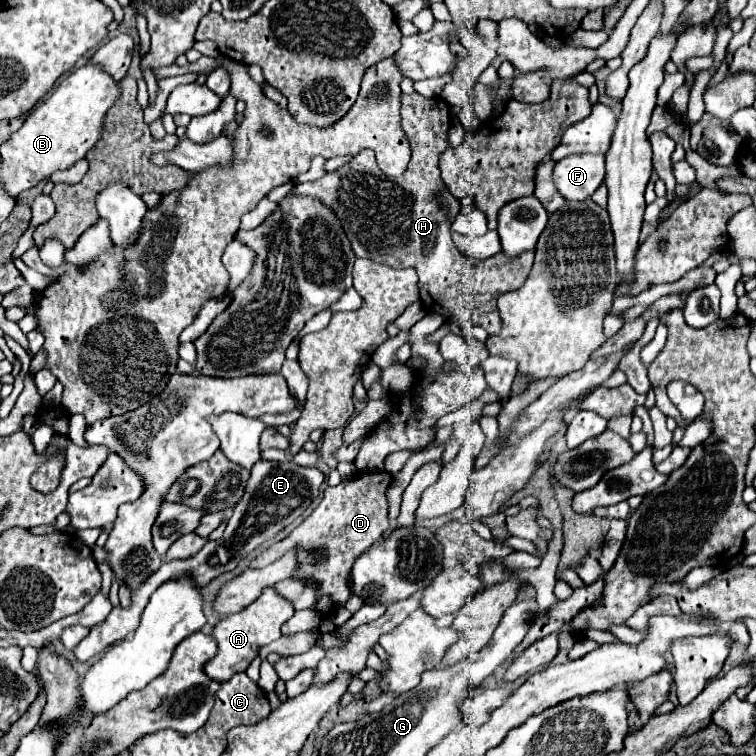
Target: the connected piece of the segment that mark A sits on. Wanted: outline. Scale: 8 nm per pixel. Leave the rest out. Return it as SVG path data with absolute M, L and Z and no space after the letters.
M264 590L264 594L256 602L252 602L248 608L222 618L212 630L212 636L218 642L218 654L208 662L206 674L210 678L226 682L234 674L244 672L250 666L250 662L258 656L258 650L262 646L280 638L280 628L282 624L288 622L288 618L292 618L292 614L294 614L292 602L288 602L276 590Z

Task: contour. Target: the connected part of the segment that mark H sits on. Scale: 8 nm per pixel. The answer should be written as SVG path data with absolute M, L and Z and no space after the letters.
M402 94L400 116L400 128L412 148L412 160L404 172L404 186L380 170L374 150L362 150L352 162L328 172L320 180L296 184L292 194L312 196L328 206L344 224L344 232L358 256L384 262L392 268L414 266L420 278L420 300L426 312L440 314L445 321L470 318L472 324L482 326L488 334L498 334L502 318L496 308L496 298L526 282L534 264L534 252L524 252L520 258L508 258L500 252L486 260L472 260L456 248L448 210L438 198L446 192L438 158L450 148L450 108L442 98Z

